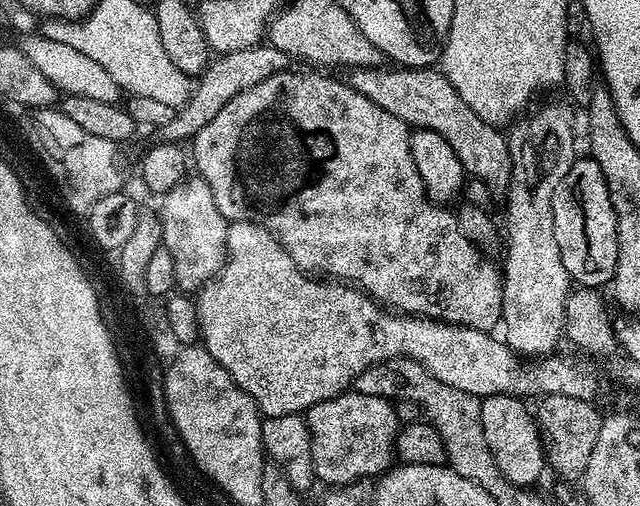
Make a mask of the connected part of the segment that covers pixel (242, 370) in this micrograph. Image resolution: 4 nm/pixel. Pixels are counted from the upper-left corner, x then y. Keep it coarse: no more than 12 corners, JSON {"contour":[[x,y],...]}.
{"contour":[[249,220],[194,300],[264,416],[395,356],[481,398],[599,401],[558,355],[397,314],[299,268]]}

